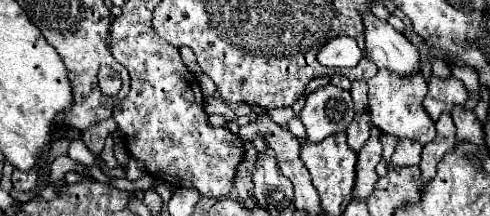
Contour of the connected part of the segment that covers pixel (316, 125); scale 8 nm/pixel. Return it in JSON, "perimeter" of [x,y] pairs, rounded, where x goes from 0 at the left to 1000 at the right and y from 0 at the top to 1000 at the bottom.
{"perimeter":[[[661,394],[624,449],[624,486],[608,532],[624,579],[629,653],[657,653],[669,625],[702,616],[718,569],[718,449],[710,421]]]}

